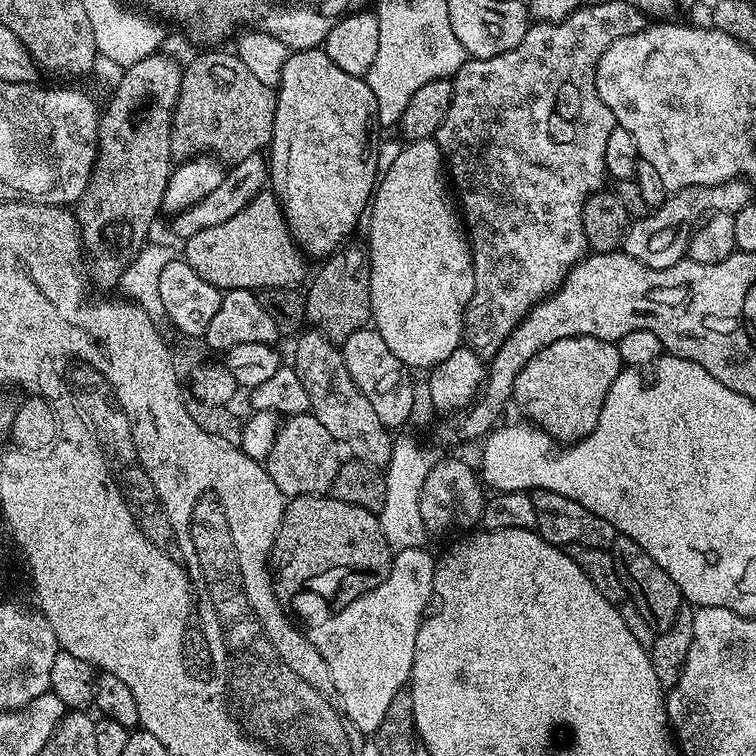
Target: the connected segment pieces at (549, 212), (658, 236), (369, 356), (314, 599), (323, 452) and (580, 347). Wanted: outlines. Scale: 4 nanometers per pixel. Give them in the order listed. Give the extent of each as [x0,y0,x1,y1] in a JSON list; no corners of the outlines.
[[434,8,646,362],[622,178,753,268],[342,327,415,430],[296,547,436,734],[266,412,342,496],[514,336,622,442]]

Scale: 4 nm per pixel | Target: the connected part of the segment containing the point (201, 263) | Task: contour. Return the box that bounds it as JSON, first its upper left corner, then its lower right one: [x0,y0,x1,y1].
[183,190,309,290]

